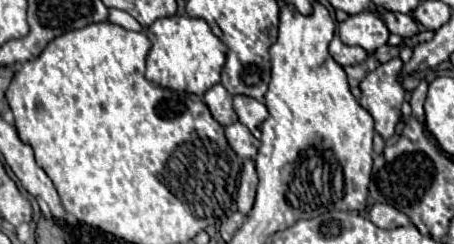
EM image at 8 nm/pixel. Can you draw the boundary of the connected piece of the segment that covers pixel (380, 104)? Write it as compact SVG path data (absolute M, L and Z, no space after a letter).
M394 58L380 64L374 72L368 72L360 82L360 106L368 110L374 118L374 128L382 138L394 134L394 126L400 120L400 106L404 100L404 90L400 84L402 60Z

